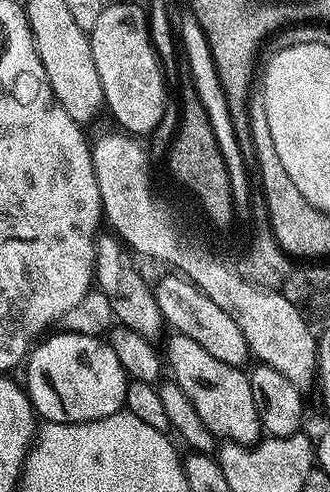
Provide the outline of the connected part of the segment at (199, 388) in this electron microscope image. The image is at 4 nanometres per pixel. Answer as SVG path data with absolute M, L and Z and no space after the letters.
M170 334L170 339L164 340L164 350L167 352L167 367L173 370L171 379L179 385L183 393L187 395L187 399L191 405L195 407L195 412L199 413L202 418L203 425L210 430L212 435L218 440L228 441L231 443L255 443L262 438L261 422L259 421L259 413L255 409L255 397L251 397L251 385L249 384L249 376L242 368L232 367L223 361L218 361L216 357L211 357L211 353L207 353L207 349L203 349L203 345L199 345L196 341L191 341L191 337L183 337L182 335Z

